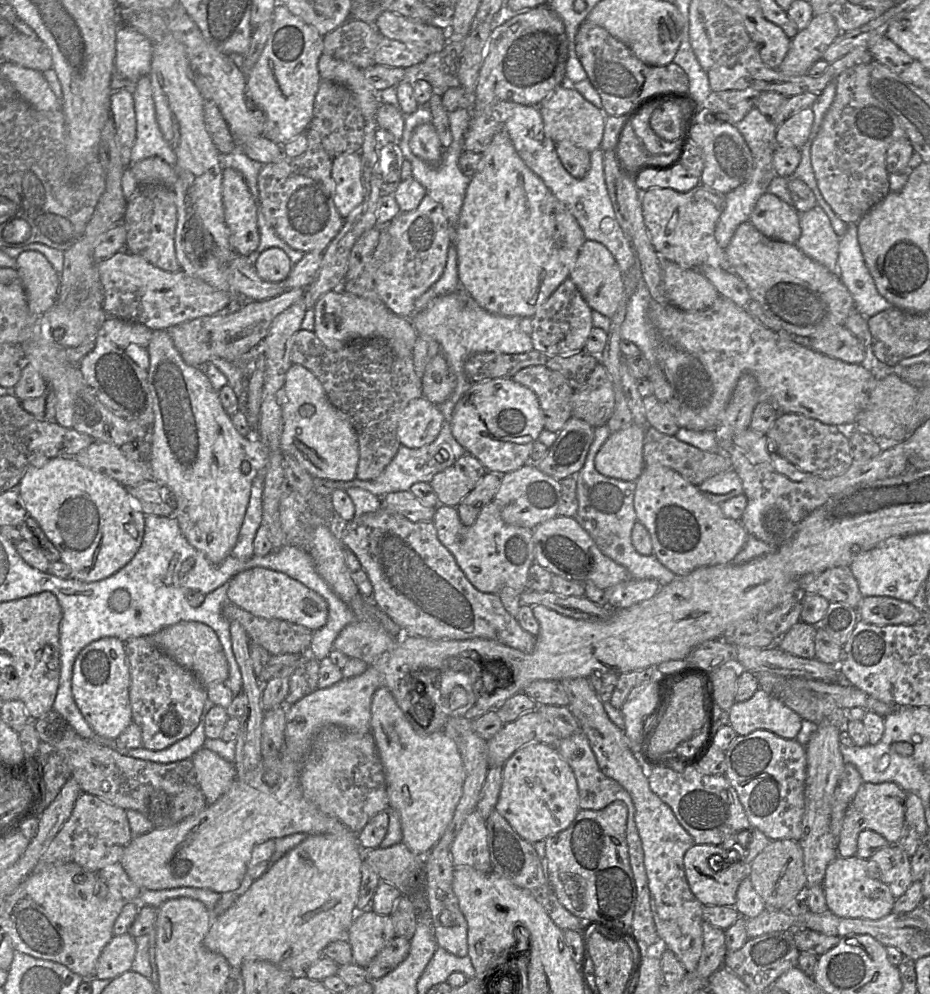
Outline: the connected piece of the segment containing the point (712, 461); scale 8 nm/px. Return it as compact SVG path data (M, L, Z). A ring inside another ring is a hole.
M651 426L646 427L644 435L643 460L644 467L653 464L668 467L695 486L699 486L705 480L719 473L732 469L731 461L726 454L702 451L692 445L679 441L675 436L663 434Z

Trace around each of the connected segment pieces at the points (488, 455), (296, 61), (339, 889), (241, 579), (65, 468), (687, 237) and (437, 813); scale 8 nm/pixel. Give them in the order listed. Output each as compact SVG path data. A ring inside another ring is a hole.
M512 378L471 383L456 403L451 419L455 440L497 475L515 471L529 462L533 443L544 429L543 413L535 393Z
M278 2L274 9L270 36L258 61L246 74L246 97L265 115L261 136L283 146L306 132L322 82L318 61L323 49L324 37L317 29L293 15L285 5Z
M351 830L342 835L308 835L305 840L283 855L279 860L271 863L267 871L254 880L249 888L227 910L221 915L214 917L209 932L204 939L204 946L213 952L223 955L234 971L240 970L242 965L248 961L260 960L270 962L278 968L290 972L292 976L305 976L306 970L323 956L323 949L329 943L341 939L347 941L347 932L353 922L353 909L356 907L360 888L360 867L362 862L363 850L358 843L357 834Z
M255 567L238 573L227 584L228 602L256 617L283 620L313 632L322 628L327 622L326 601L313 590L281 572Z
M58 457L49 459L40 467L29 467L17 492L28 516L37 521L59 551L60 561L70 568L71 579L91 583L109 578L132 560L142 544L146 516L128 494L126 487L107 475L82 466L75 458ZM130 528L136 529L136 538L130 535Z
M702 183L688 192L660 187L642 192L644 223L658 255L684 268L699 268L703 265L727 267L725 250L715 238L716 225L725 206L725 195Z
M385 687L378 688L373 694L370 730L384 768L389 808L394 809L400 818L402 843L414 854L425 856L444 834L463 793L465 769L457 745L443 730L429 735L415 732Z

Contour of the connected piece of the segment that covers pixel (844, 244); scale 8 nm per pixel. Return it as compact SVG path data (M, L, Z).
M848 224L845 234L840 237L838 275L852 296L856 311L865 318L892 307L877 291L864 262L858 242L857 224Z

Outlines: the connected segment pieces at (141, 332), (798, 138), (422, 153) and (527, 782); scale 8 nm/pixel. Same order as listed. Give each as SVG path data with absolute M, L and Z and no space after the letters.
M107 316L101 332L114 345L124 350L130 344L147 348L153 331L143 324Z
M811 107L793 114L777 127L777 145L801 150L810 136L813 122L814 113Z
M432 123L415 127L409 141L409 148L415 156L431 165L439 164L445 150Z
M531 743L518 749L503 765L502 786L495 809L521 838L534 844L568 828L580 810L579 799L578 784L573 770L555 747L544 743Z

